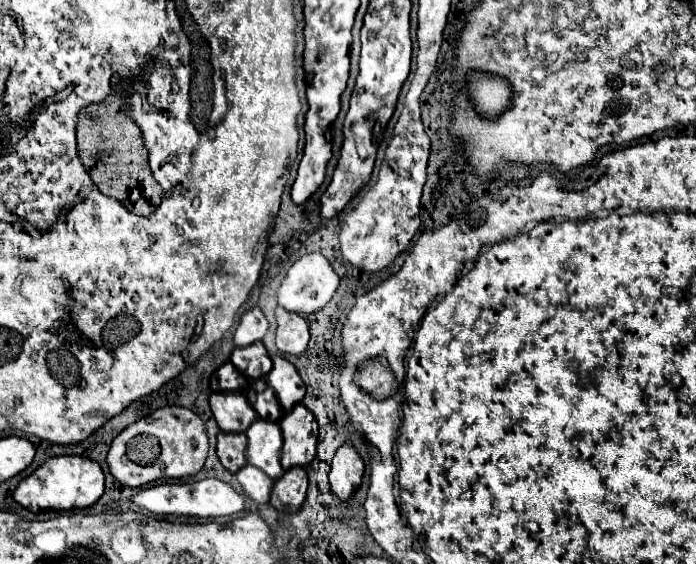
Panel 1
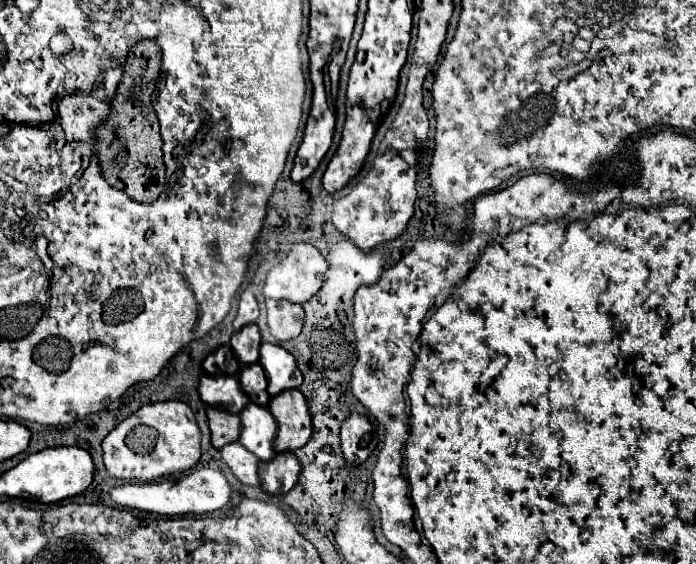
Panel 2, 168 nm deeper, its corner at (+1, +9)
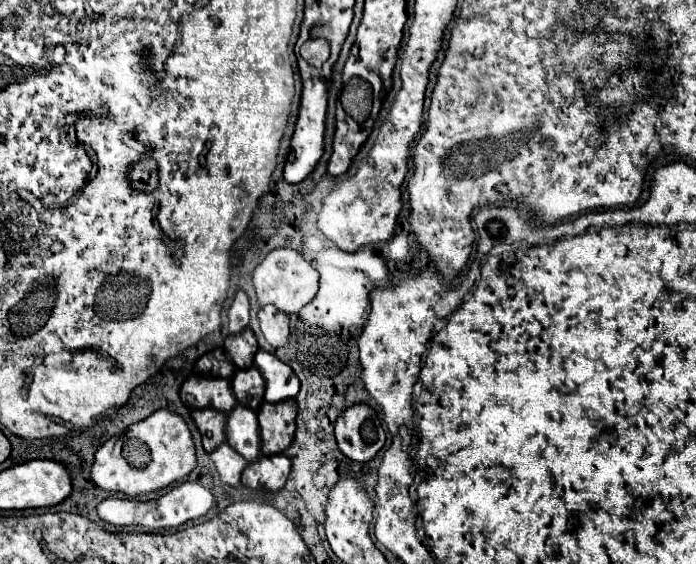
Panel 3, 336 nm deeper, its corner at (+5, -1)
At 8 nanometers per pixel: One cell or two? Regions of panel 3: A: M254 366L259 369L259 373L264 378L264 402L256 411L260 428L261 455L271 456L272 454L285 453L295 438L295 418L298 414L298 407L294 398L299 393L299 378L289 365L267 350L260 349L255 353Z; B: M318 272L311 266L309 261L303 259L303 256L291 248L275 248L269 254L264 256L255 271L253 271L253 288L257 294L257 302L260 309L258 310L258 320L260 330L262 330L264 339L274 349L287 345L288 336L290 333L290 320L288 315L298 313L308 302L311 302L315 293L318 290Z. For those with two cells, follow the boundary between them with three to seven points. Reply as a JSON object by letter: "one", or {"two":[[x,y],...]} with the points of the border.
{"A":{"two":[[293,399],[288,397],[281,401],[264,401]]},"B":{"two":[[260,306],[271,304],[287,315]]}}

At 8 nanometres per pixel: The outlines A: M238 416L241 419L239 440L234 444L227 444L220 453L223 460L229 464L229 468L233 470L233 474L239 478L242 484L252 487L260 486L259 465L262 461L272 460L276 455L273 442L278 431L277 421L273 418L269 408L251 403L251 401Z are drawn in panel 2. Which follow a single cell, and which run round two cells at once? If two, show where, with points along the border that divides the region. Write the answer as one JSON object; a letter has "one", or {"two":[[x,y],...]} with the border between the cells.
{"A":{"two":[[237,441],[249,450],[261,461]]}}

